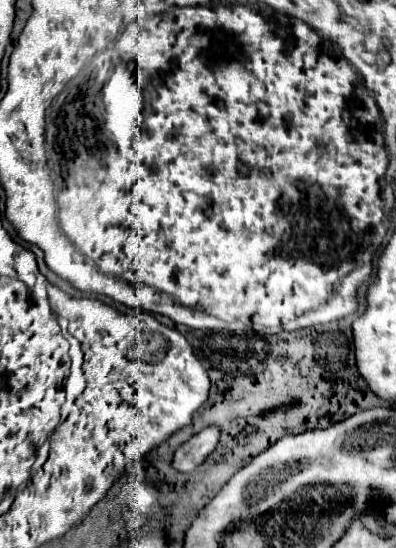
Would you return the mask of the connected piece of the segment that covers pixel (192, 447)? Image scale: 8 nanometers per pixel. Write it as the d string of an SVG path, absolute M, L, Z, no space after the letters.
M215 426L205 428L203 432L189 438L183 446L177 448L171 466L177 472L193 472L207 458L207 454L215 450L217 440L219 440L219 430Z

